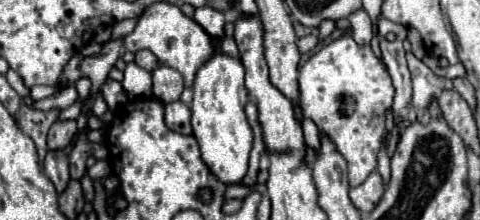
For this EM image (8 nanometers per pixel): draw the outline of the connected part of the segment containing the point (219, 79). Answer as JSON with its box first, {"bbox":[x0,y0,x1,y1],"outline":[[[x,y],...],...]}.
{"bbox":[191,52,253,184],"outline":[[[217,52],[209,62],[205,62],[193,84],[191,102],[191,126],[193,136],[201,148],[201,160],[207,164],[211,174],[223,184],[241,184],[249,168],[249,152],[253,148],[253,130],[245,116],[247,88],[245,88],[245,68],[239,58]]]}

